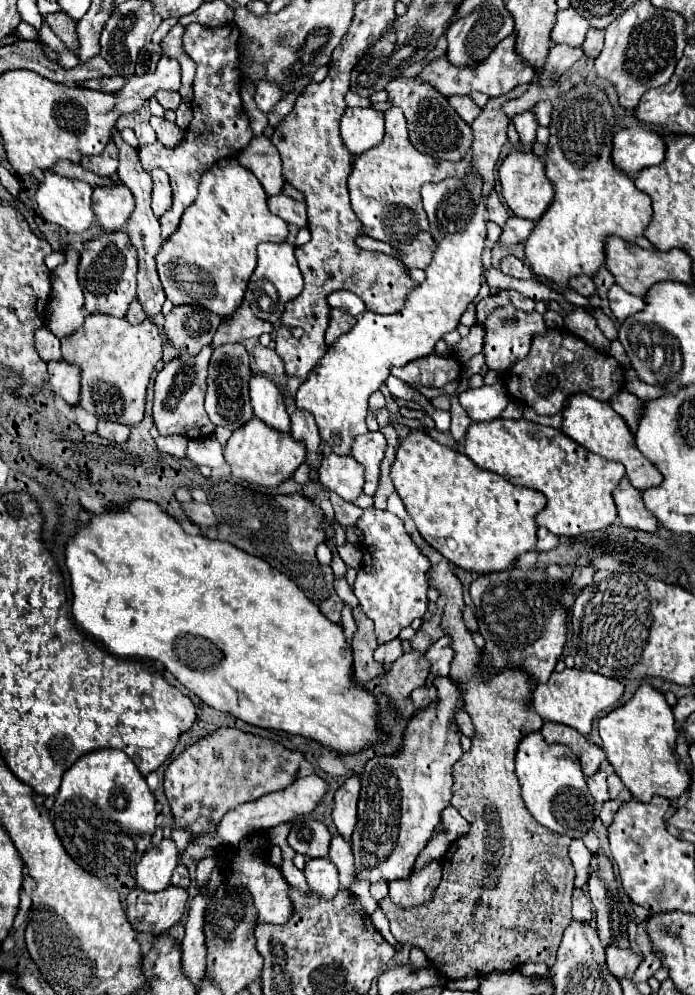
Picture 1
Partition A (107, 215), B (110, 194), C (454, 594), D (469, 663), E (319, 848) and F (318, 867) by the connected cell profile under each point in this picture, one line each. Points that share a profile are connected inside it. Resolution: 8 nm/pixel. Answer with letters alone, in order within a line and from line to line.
A B
C D
E
F

